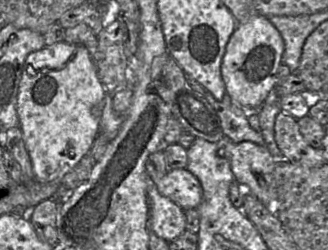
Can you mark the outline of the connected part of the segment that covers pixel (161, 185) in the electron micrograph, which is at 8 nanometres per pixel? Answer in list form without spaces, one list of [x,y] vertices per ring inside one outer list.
[[[186,168],[169,170],[155,185],[161,195],[183,210],[197,209],[203,198],[199,180]]]

